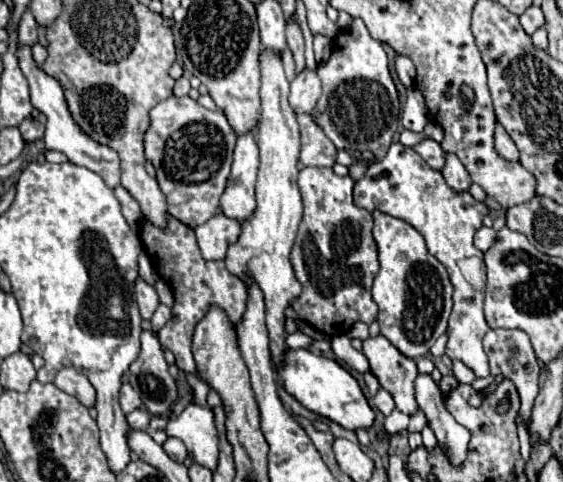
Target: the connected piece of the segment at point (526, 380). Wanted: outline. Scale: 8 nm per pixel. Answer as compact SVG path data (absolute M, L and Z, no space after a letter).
M507 328L489 330L483 338L483 348L485 348L485 354L489 358L491 374L509 378L521 396L521 410L519 410L521 416L519 416L519 424L517 424L517 434L521 440L521 458L523 458L523 464L527 464L529 456L531 456L531 442L529 442L529 432L527 432L529 424L527 422L529 422L529 416L533 410L533 400L537 396L537 388L539 388L537 380L539 380L539 372L541 372L537 358L535 358L535 352L531 348L529 336L523 330L507 330Z

